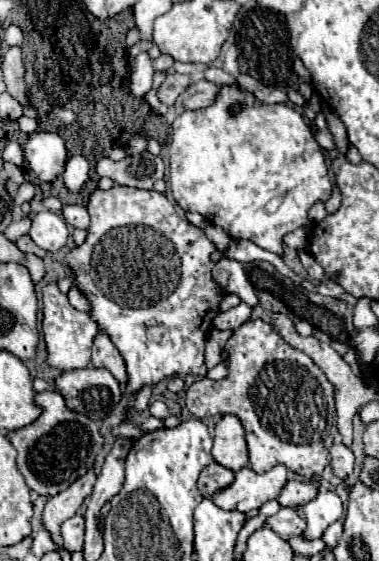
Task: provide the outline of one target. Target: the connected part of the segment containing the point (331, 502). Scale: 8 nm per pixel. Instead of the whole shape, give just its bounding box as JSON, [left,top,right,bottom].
[299,491,345,539]

